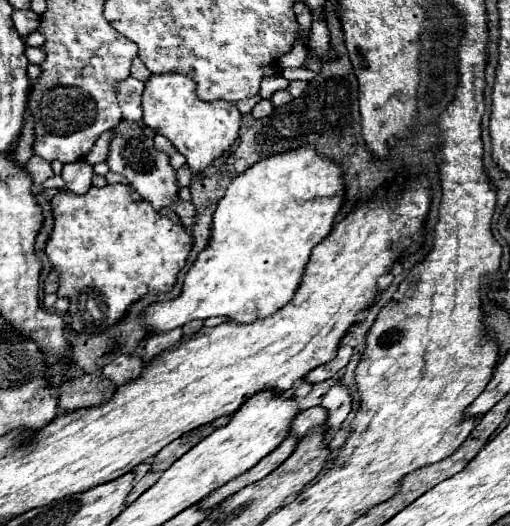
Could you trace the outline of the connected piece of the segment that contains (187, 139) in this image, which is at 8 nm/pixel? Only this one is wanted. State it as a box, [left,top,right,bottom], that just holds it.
[144,74,242,174]

